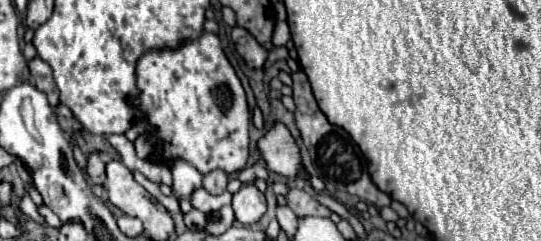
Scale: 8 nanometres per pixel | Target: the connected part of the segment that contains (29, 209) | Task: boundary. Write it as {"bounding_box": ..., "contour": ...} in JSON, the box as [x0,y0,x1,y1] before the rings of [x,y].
{"bounding_box":[21,197,45,225],"contour":[[[23,197],[23,199],[21,199],[21,209],[23,209],[23,213],[25,213],[31,221],[35,221],[35,223],[39,223],[39,225],[45,225],[43,215],[39,215],[37,205],[35,205],[29,197]]]}

